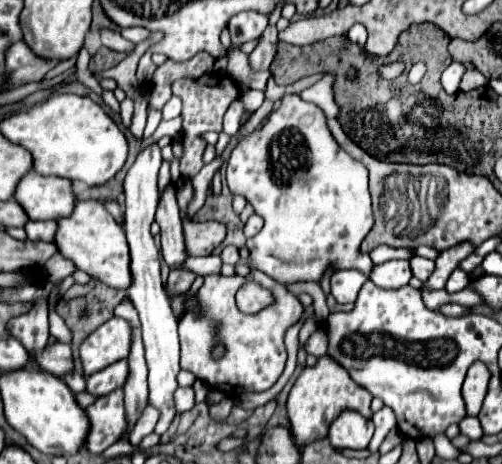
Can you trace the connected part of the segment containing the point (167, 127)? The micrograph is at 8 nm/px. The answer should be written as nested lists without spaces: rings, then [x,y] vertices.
[[[180,116],[168,121],[162,120],[154,134],[151,137],[144,138],[142,140],[140,150],[143,150],[147,146],[158,142],[159,139],[164,136],[174,138],[177,134],[180,134],[180,132],[182,132],[182,119]]]

